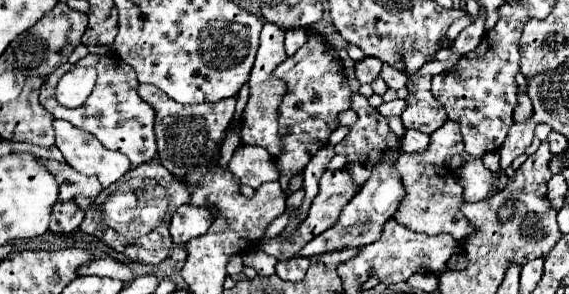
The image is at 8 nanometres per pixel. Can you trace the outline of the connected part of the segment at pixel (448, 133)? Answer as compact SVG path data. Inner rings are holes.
M447 119L429 137L431 137L431 141L425 151L403 153L395 163L395 169L401 175L401 183L405 187L405 197L395 213L395 221L401 221L403 225L407 225L409 229L419 231L419 233L429 233L429 235L449 233L457 241L461 241L467 235L471 235L475 231L475 227L467 221L467 217L459 209L465 203L463 187L459 185L455 173L447 165L447 157L457 155L457 149L463 149L459 125L451 119Z

